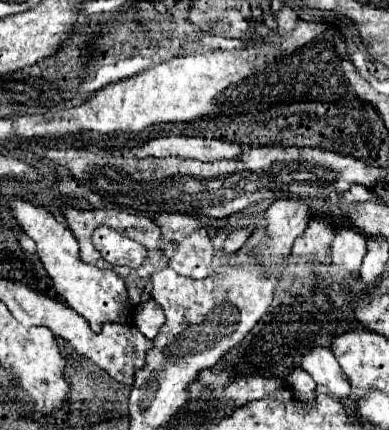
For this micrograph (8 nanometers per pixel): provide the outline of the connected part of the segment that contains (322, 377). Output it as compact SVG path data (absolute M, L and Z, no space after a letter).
M314 346L302 356L302 368L316 380L318 388L332 396L348 396L350 384L328 348Z

